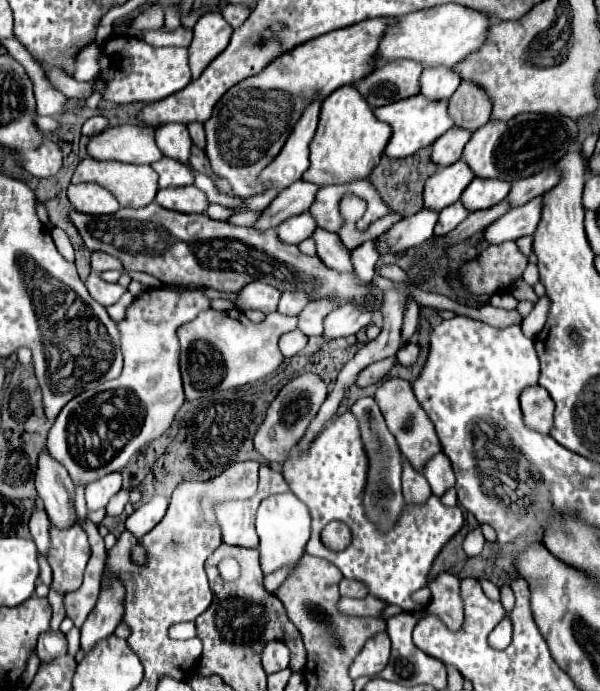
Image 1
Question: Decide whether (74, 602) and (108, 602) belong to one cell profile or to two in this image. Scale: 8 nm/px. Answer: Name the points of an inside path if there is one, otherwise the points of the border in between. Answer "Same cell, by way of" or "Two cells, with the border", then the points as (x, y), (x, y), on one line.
Two cells, with the border (81, 629), (90, 612), (94, 610), (102, 590)

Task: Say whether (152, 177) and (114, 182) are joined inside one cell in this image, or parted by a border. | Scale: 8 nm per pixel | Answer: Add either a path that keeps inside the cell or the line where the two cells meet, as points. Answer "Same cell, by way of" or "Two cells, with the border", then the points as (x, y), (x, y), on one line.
Same cell, by way of (131, 177)

